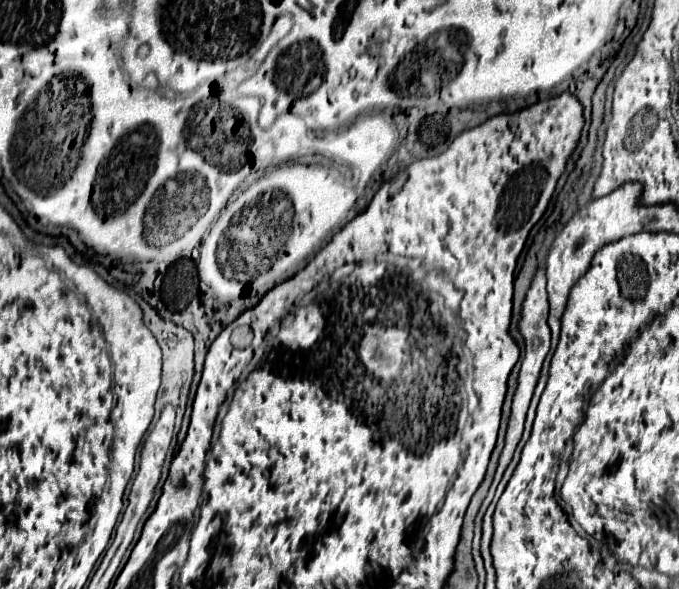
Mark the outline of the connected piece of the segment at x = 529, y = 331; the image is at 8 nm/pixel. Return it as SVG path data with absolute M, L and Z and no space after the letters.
M542 261L534 273L534 279L530 283L530 289L526 293L526 299L522 303L522 309L520 309L520 321L518 321L518 329L524 337L524 345L526 345L526 353L524 353L524 361L522 361L522 369L520 369L520 375L518 375L518 389L516 389L516 395L514 395L514 403L512 403L512 415L510 415L510 423L508 423L508 433L506 433L506 445L504 445L504 451L500 455L500 463L498 463L498 469L496 469L496 477L502 477L502 473L506 471L508 463L512 461L512 455L516 451L516 445L522 437L522 429L524 429L524 419L526 419L526 411L528 411L528 405L530 405L530 399L534 395L534 387L538 383L538 375L540 375L540 369L542 369L542 363L544 363L544 357L548 355L548 349L550 349L550 327L546 323L548 319L548 299L546 299L546 263Z

